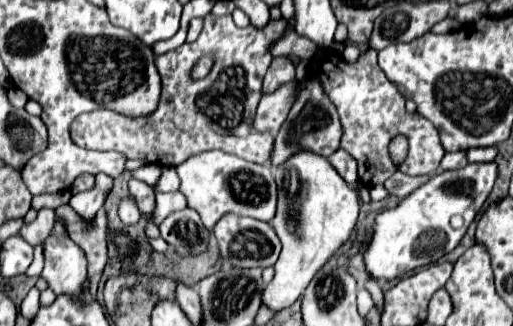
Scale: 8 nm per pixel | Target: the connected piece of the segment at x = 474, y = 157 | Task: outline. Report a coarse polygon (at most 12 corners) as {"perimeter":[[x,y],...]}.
{"perimeter":[[473,148],[467,152],[469,162],[493,162],[493,148]]}

